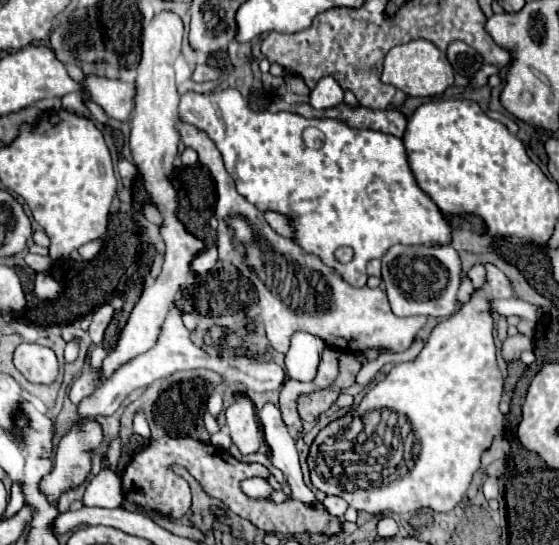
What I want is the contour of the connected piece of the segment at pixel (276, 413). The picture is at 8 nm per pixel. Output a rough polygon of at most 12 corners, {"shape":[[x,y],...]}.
{"shape":[[266,404],[258,418],[272,464],[282,470],[292,498],[316,502],[304,484],[296,438],[280,410]]}

